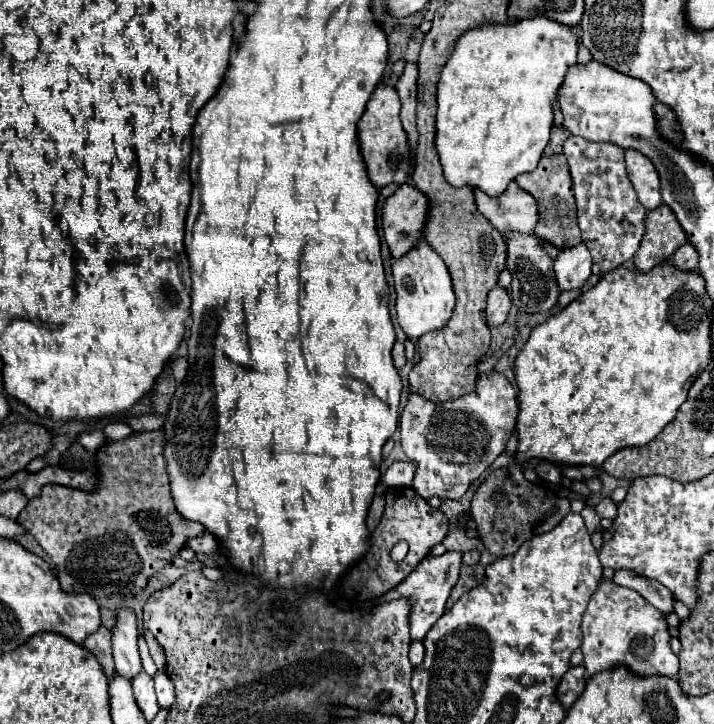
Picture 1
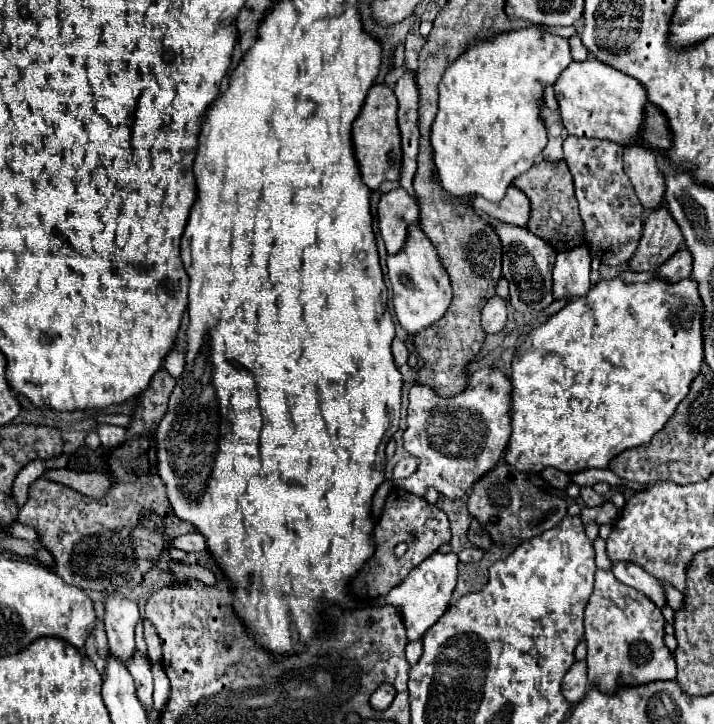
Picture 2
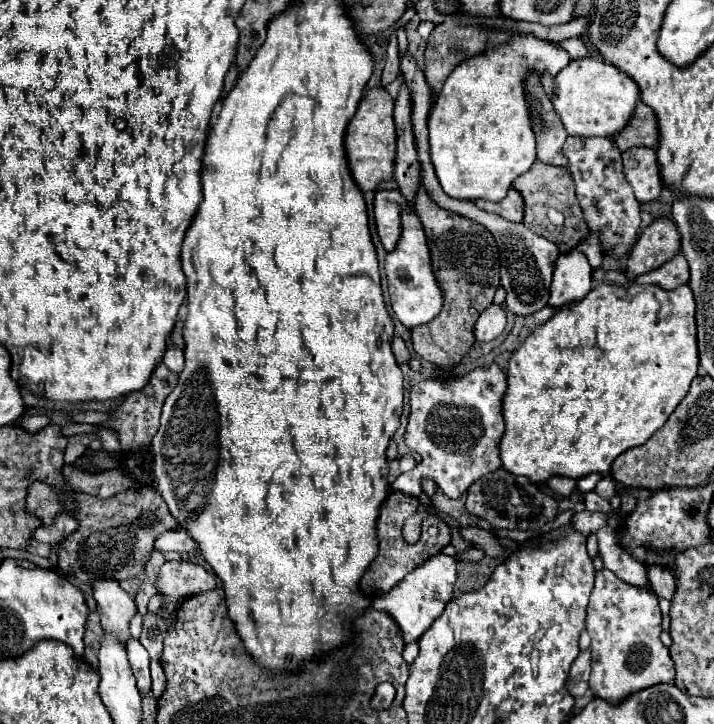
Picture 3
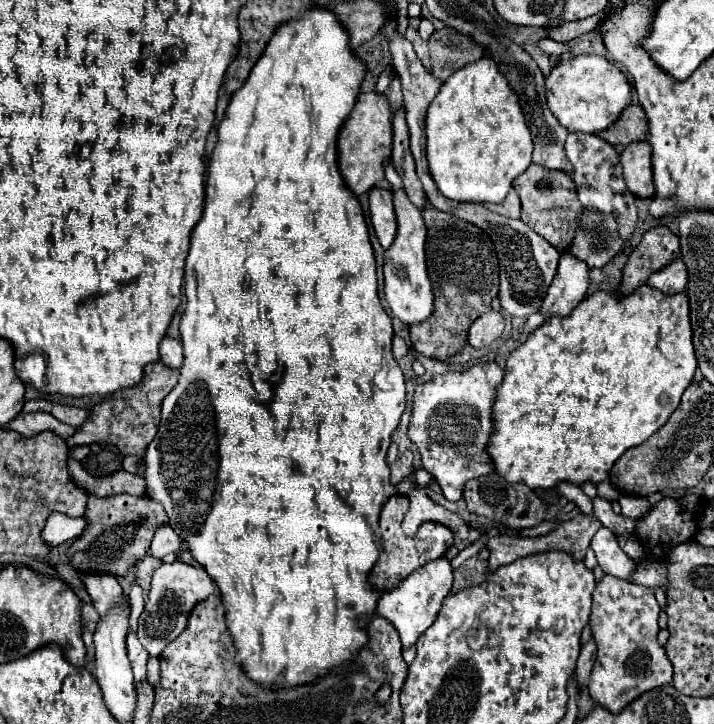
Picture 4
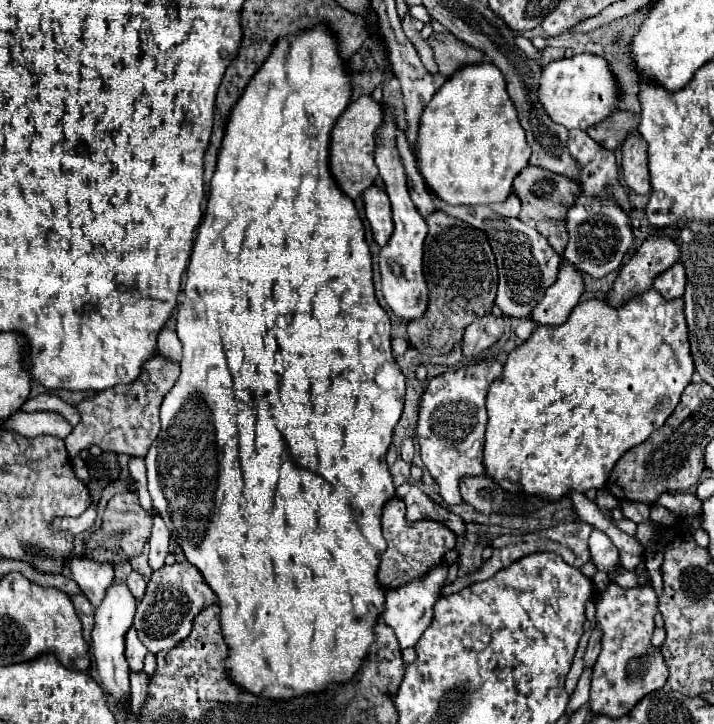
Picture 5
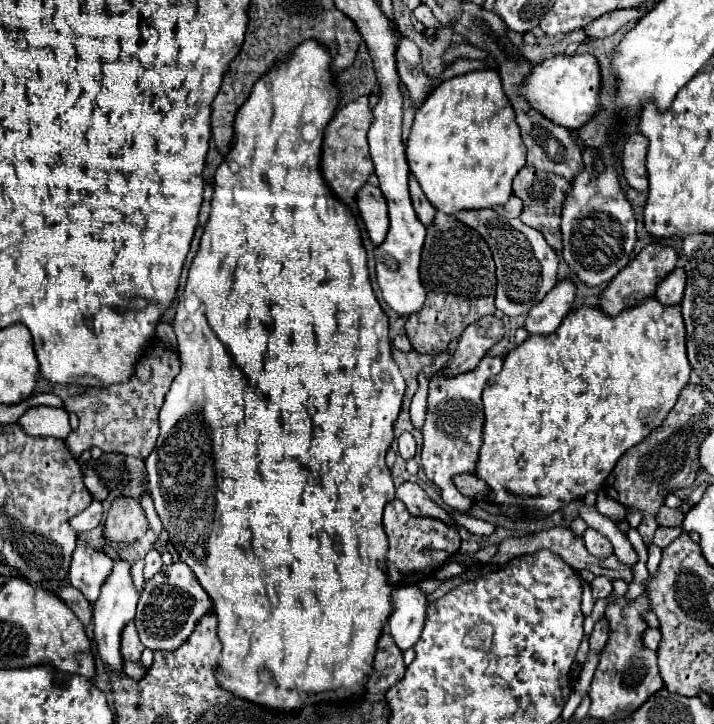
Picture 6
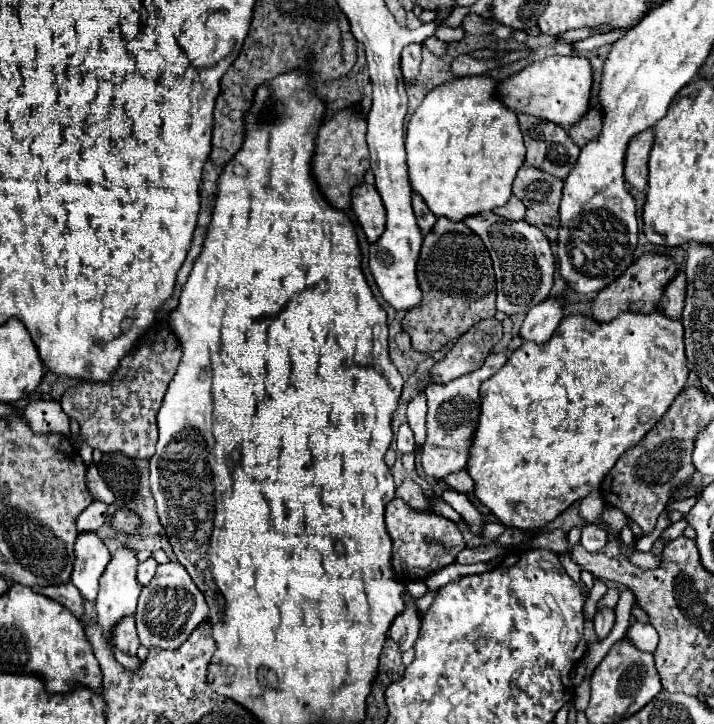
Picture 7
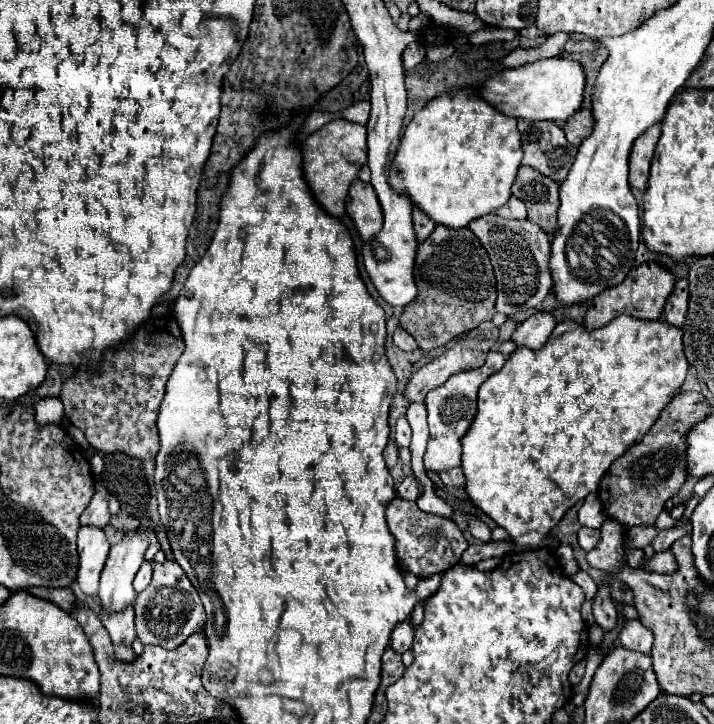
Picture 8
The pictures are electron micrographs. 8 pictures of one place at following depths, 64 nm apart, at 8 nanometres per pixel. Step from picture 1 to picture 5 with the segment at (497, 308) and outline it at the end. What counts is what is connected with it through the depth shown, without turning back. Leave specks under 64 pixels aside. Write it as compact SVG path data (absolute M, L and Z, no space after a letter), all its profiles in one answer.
M486 314L482 318L476 318L464 332L462 340L462 352L466 360L472 360L478 352L490 348L504 332L504 320L502 316Z

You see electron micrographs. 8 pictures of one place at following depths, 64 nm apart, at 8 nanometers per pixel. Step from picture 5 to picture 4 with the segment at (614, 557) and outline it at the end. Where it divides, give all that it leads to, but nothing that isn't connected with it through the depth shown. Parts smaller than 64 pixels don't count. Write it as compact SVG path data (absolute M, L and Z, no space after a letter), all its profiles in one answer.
M602 526L594 534L592 540L594 540L592 548L596 552L596 558L598 558L598 564L602 566L602 570L612 576L618 576L622 580L630 580L630 576L636 572L636 564L618 546L616 534L612 534L608 528Z

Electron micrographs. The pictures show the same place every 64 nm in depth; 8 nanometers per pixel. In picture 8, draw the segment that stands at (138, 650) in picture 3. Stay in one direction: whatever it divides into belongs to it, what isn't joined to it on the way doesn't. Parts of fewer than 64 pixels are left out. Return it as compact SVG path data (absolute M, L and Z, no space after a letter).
M128 608L126 612L120 612L118 616L100 616L100 618L102 618L102 624L106 626L114 644L124 644L124 646L132 648L132 644L136 640L132 608Z

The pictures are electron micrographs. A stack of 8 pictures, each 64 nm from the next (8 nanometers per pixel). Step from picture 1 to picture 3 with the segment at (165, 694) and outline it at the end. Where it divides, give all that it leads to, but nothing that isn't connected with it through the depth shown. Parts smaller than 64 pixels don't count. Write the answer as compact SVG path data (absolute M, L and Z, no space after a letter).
M158 660L150 662L150 672L152 672L152 694L156 700L160 700L166 690L166 676L164 676L164 670Z

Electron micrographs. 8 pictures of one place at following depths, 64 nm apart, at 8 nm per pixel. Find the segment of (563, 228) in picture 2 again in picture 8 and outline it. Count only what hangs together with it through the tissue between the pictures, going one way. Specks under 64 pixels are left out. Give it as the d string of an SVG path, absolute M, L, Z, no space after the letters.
M520 166L512 186L512 194L520 198L528 208L528 220L538 224L546 234L550 234L550 238L556 232L556 212L560 206L558 192L558 182L530 166Z

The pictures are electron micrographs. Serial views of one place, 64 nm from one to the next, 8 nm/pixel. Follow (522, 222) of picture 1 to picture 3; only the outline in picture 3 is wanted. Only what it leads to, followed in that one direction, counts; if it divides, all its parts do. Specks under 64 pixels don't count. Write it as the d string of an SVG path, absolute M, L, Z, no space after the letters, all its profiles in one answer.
M510 188L506 198L502 202L486 202L486 200L474 200L474 204L480 208L480 210L486 210L486 212L494 212L510 222L522 222L524 220L524 198L514 190Z

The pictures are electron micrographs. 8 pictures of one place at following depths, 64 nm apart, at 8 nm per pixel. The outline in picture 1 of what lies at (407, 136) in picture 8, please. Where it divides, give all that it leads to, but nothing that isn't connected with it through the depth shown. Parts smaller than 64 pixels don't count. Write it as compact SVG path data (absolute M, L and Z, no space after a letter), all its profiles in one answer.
M536 14L532 18L520 20L516 24L486 24L486 26L478 26L472 28L468 32L464 32L456 46L454 52L450 56L450 60L446 62L440 82L438 82L438 116L436 116L436 148L438 148L438 156L444 168L444 176L452 186L472 186L472 188L482 188L488 196L500 196L506 186L510 184L510 180L514 180L518 174L530 172L538 166L538 160L544 154L544 148L550 140L550 128L552 128L552 120L554 120L554 108L552 102L556 102L558 98L558 88L562 86L566 72L570 66L576 64L576 52L578 52L578 40L580 34L574 26L566 26L560 24L556 20L550 20L542 14Z

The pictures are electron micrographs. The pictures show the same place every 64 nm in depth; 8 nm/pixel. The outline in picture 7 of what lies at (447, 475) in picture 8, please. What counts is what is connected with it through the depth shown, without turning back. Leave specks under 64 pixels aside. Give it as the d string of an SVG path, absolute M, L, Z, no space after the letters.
M454 472L454 474L446 476L446 484L458 492L472 492L474 490L474 482L468 472Z

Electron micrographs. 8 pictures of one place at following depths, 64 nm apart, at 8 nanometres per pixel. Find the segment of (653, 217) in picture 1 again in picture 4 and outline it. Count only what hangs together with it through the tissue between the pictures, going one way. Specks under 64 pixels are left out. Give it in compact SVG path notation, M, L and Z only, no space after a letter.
M654 226L644 232L642 242L630 254L622 270L622 294L630 294L634 288L646 282L650 272L656 272L670 264L680 254L680 240L668 226Z

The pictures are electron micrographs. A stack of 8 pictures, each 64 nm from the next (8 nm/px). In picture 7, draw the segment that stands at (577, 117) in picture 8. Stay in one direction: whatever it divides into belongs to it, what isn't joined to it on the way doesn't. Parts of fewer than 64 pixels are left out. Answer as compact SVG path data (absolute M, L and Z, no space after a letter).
M590 108L590 112L576 124L570 128L570 138L582 148L584 144L596 140L600 136L600 130L602 130L602 110L596 110L596 108Z

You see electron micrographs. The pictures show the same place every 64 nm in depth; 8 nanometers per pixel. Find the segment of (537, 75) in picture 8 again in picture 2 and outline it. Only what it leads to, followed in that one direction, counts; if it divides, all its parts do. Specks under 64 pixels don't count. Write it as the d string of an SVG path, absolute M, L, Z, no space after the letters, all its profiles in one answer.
M588 58L584 62L572 62L554 84L554 92L560 104L562 124L572 136L612 140L622 146L644 146L644 108L648 104L646 88L632 76L626 76L608 64Z

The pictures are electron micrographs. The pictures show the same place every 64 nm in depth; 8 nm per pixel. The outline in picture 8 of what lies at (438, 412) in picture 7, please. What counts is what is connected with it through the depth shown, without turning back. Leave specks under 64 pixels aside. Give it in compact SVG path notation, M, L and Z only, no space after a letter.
M490 352L486 356L486 364L478 370L466 370L462 374L452 376L446 380L446 384L430 390L426 394L426 408L428 408L428 426L430 426L430 440L424 454L424 468L432 472L442 472L450 468L462 466L462 438L466 436L468 428L474 422L476 416L476 400L478 400L478 388L480 384L498 372L506 362L506 356L502 352Z

